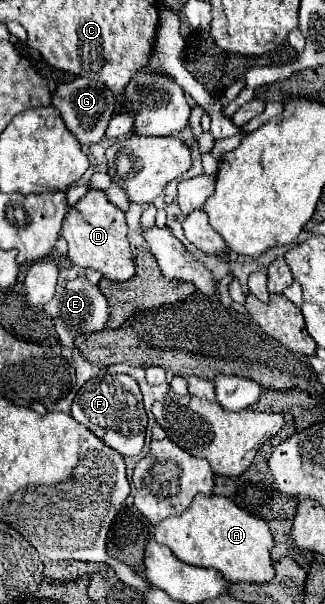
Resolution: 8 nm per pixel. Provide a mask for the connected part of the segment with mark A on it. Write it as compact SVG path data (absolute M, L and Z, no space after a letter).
M217 494L195 496L191 506L179 514L163 520L152 528L158 543L169 546L181 562L215 568L233 582L269 582L275 576L269 552L273 548L273 534L265 520L245 512L233 500Z

